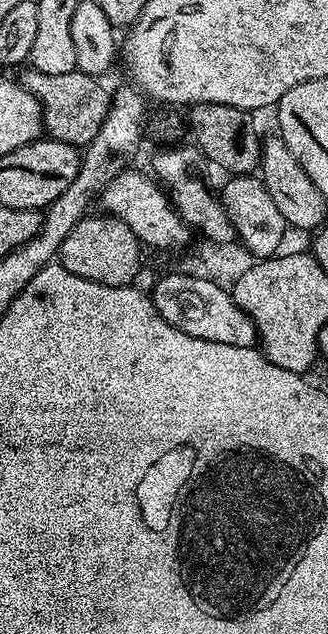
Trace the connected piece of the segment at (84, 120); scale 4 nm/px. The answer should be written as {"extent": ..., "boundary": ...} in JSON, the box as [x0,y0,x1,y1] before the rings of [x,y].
{"extent":[20,68,112,148],"boundary":[[[30,68],[20,78],[22,86],[36,96],[42,105],[42,124],[45,133],[55,142],[67,142],[69,146],[84,148],[100,132],[108,108],[112,105],[112,94],[101,86],[99,79],[92,74],[75,68],[60,76],[48,76],[44,72]]]}

